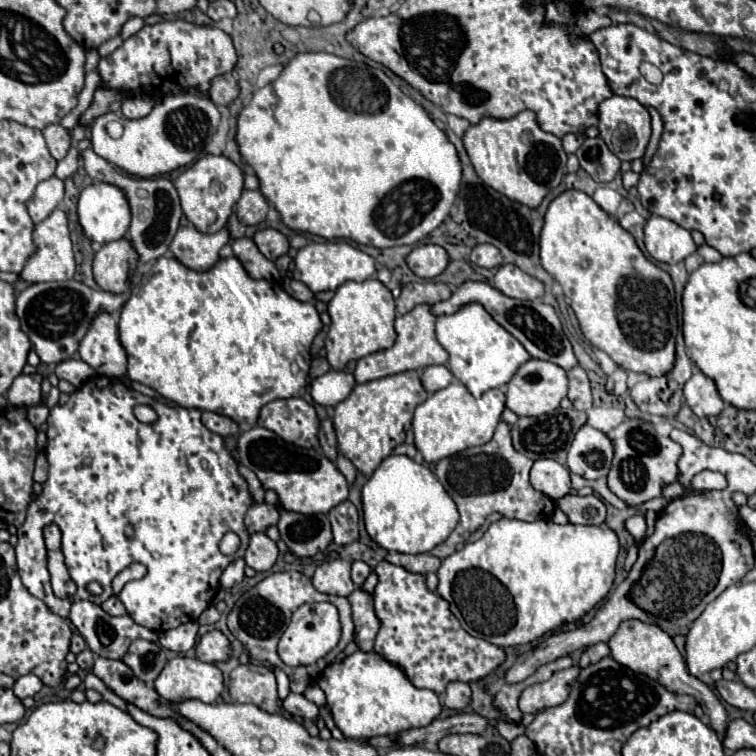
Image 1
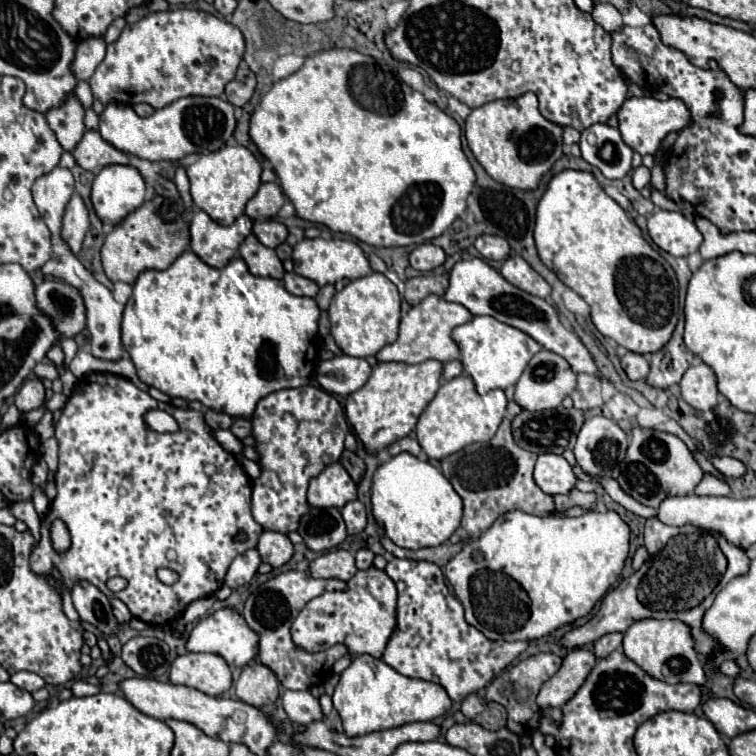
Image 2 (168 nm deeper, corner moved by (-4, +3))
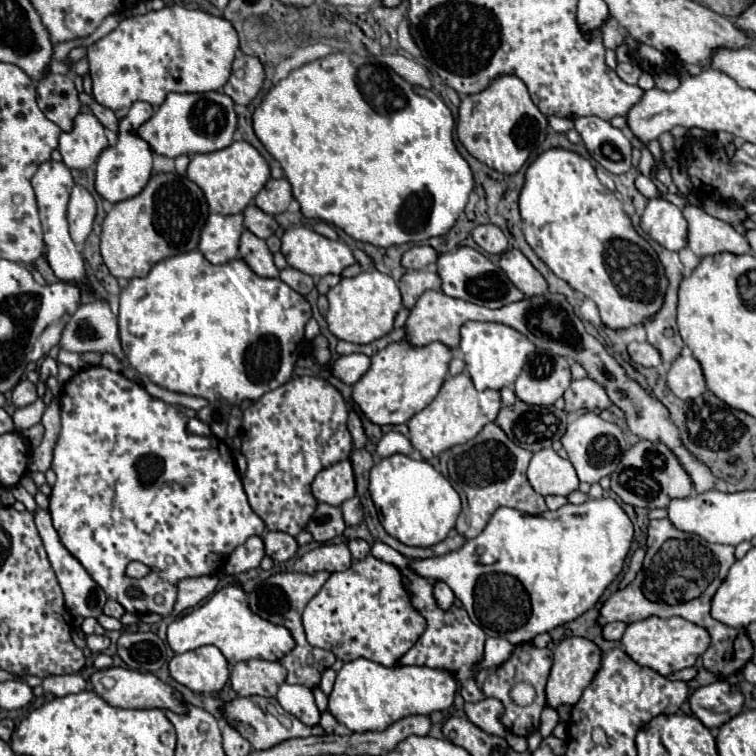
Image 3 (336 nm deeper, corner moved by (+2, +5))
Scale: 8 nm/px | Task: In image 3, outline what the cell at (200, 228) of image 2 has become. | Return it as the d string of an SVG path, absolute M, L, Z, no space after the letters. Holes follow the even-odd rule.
M210 213L206 225L202 227L198 251L214 265L226 263L238 257L238 241L242 233L244 215L218 215Z

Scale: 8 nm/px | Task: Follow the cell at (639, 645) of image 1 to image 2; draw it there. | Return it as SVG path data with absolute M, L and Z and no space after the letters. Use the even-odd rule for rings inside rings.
M642 619L640 623L634 623L624 633L624 653L654 679L662 679L666 683L708 683L706 673L698 661L698 653L694 649L694 637L690 633L690 627L678 619Z

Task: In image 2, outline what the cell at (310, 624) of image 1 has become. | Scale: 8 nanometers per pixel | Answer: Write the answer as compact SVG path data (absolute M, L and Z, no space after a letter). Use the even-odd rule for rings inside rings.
M372 565L364 571L356 571L356 575L348 581L346 591L330 591L330 593L322 593L316 599L312 599L292 623L292 639L298 647L304 647L306 651L324 651L336 643L344 643L352 657L368 653L380 659L394 627L396 627L396 585L386 575L384 569L376 569Z

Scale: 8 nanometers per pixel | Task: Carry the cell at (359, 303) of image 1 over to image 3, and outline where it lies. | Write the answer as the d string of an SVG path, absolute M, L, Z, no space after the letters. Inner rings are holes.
M362 271L352 279L340 279L336 287L332 287L328 293L328 313L326 323L334 337L356 343L356 345L368 345L386 333L392 331L396 313L402 307L400 291L390 275L384 275L380 271Z

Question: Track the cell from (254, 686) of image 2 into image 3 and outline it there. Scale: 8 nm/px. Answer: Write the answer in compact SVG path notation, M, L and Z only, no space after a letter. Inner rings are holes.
M250 659L234 665L230 683L238 697L250 697L250 695L276 697L276 691L284 683L284 677L286 669L280 663Z

